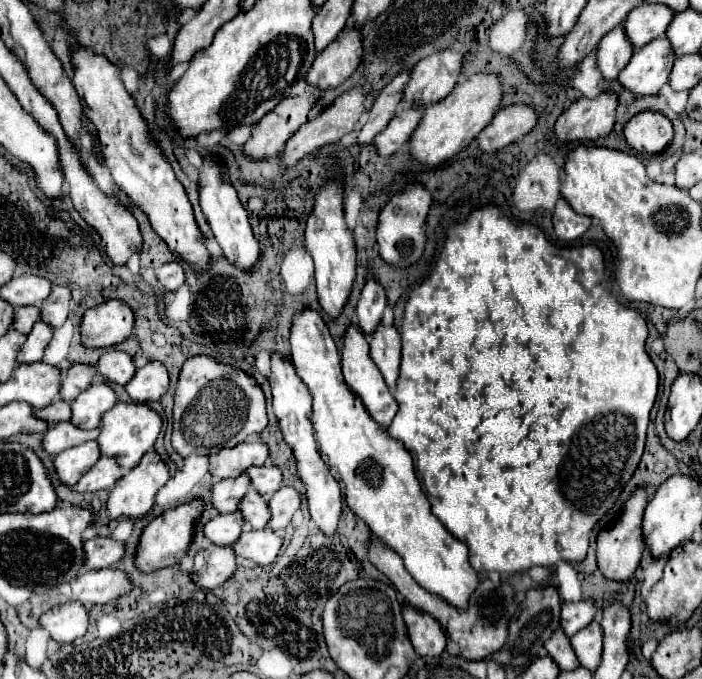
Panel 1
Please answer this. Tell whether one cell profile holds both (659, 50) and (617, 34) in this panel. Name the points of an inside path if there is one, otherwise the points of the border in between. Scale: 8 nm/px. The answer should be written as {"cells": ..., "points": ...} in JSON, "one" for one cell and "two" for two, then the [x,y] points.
{"cells":"two","points":[[617,79],[620,71],[630,62],[635,48]]}

